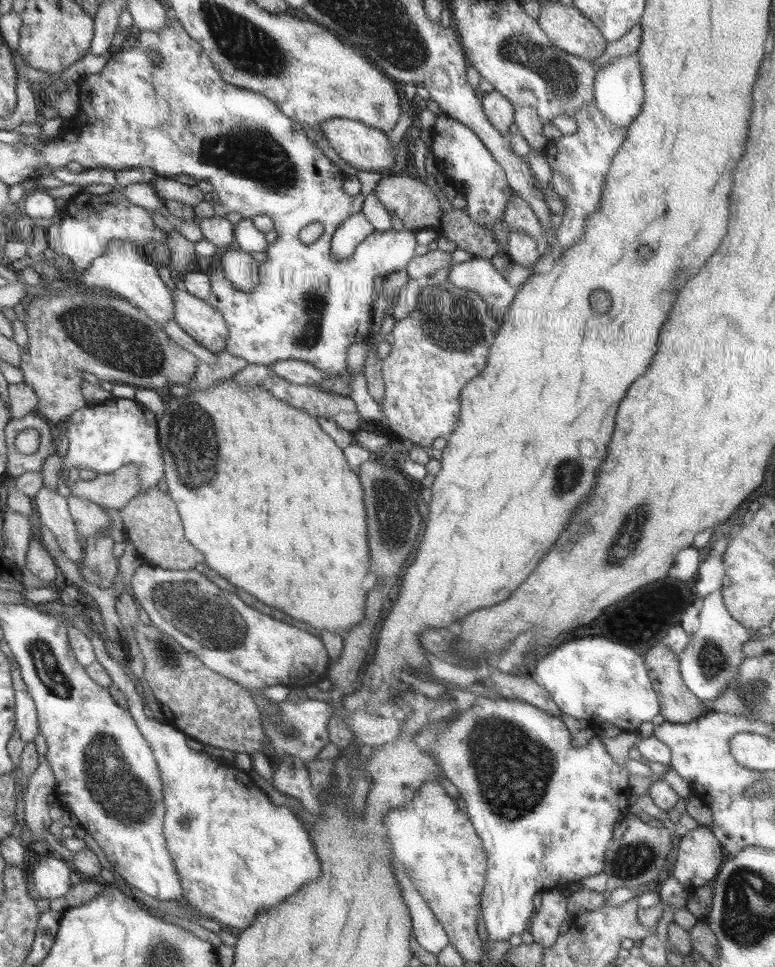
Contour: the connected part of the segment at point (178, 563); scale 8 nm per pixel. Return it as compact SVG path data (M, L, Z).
M159 486L148 488L144 494L132 498L127 507L120 510L120 516L126 534L125 541L136 547L144 563L164 569L194 569L196 564L206 562L204 553L187 539L178 506L169 492L164 492Z

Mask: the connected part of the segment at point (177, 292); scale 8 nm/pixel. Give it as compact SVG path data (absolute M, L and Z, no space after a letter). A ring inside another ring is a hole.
M178 283L172 290L174 300L174 320L196 342L214 353L226 351L227 340L231 336L223 313L210 302L186 292Z

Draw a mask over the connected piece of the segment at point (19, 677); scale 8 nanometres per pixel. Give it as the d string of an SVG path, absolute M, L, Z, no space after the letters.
M18 656L12 660L15 673L15 688L17 690L17 730L22 733L24 742L34 741L39 733L39 722L34 699L26 688Z

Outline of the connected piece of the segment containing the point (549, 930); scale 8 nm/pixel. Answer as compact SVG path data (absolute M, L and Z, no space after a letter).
M552 889L538 897L536 916L532 916L530 934L534 942L548 949L560 936L560 926L568 917L567 898L562 889Z

